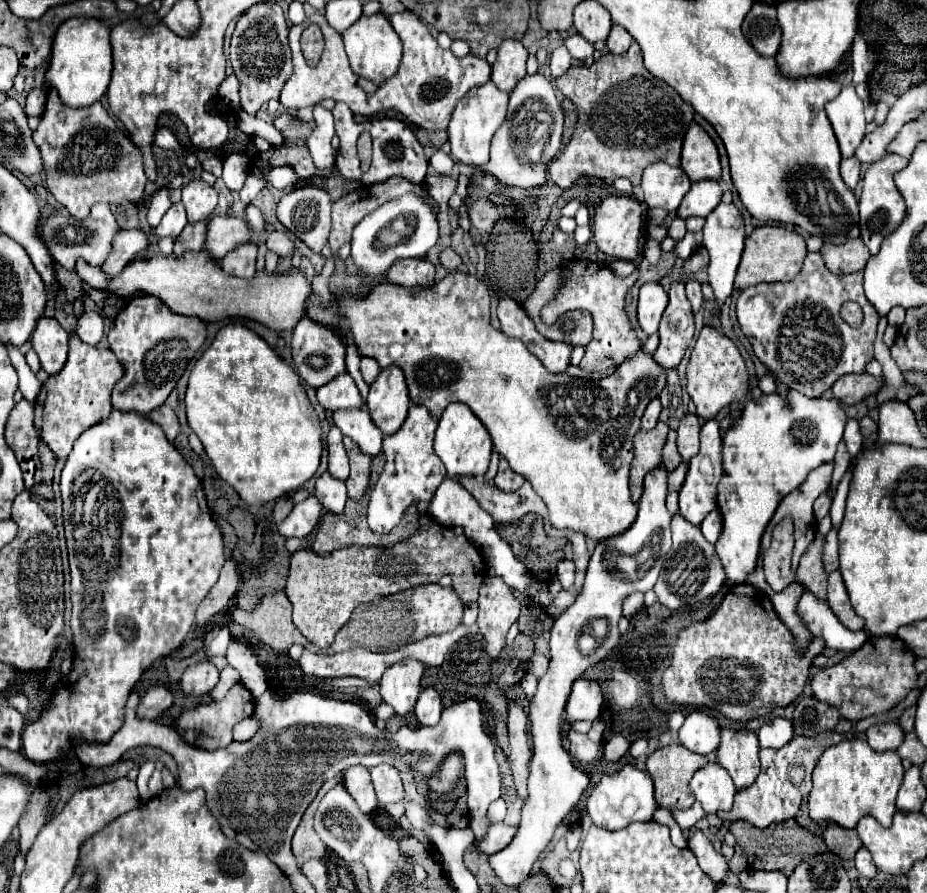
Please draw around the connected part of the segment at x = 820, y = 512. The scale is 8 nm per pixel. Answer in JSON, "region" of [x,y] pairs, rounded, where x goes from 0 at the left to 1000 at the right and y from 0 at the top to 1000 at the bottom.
{"region":[[[893,552],[885,554],[880,561],[878,561],[878,579],[880,583],[885,583],[887,579],[891,579],[895,572],[895,559],[893,559]]]}

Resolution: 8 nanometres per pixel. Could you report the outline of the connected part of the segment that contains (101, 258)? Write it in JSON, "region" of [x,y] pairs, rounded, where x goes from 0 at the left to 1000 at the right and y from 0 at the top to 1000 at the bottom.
{"region":[[[114,227],[101,230],[95,245],[88,245],[88,247],[82,247],[76,241],[56,241],[56,243],[45,243],[45,250],[47,250],[45,268],[50,268],[50,274],[54,277],[58,292],[63,292],[71,301],[80,301],[84,290],[91,290],[99,299],[108,299],[121,281],[123,265],[132,259],[132,254],[125,250],[125,245]]]}

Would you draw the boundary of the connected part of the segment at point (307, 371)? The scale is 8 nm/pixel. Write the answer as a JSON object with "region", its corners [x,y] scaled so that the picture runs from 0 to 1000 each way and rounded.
{"region":[[[328,353],[321,364],[317,366],[315,375],[315,402],[317,411],[324,420],[324,424],[334,433],[347,433],[350,429],[358,427],[360,422],[373,418],[373,386],[362,368],[356,368],[347,362],[337,359],[332,353]]]}

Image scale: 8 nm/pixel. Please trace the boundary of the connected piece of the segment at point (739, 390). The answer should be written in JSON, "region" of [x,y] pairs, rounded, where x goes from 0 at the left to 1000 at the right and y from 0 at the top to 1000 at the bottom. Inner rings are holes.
{"region":[[[759,364],[753,373],[751,386],[749,386],[744,404],[742,404],[740,424],[742,424],[740,438],[746,445],[746,449],[751,454],[751,462],[757,469],[770,469],[775,465],[775,460],[779,460],[781,456],[787,456],[794,449],[803,449],[805,438],[809,436],[807,413],[805,413],[805,406],[796,393],[796,389],[792,386],[792,382],[787,377],[783,377],[781,373],[777,373],[775,368],[766,366],[766,364]]]}

